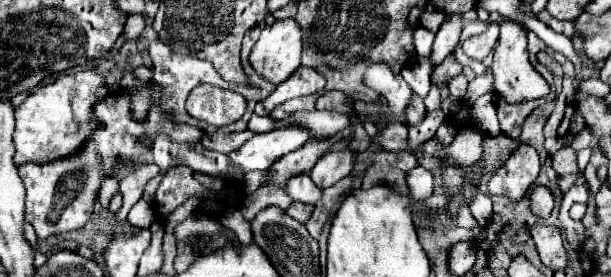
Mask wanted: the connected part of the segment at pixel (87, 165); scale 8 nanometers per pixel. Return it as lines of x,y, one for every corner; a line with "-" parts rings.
112,92
94,106
94,116
100,126
84,142
82,150
64,156
48,164
22,164
18,174
26,186
26,220
34,226
40,240
48,236
58,236
76,228
82,228
96,204
102,182
112,176
118,168
132,166
138,156
150,152
152,136
168,134
172,142
200,142
202,130
176,122
172,112
164,112
158,102
152,104
144,120
132,118
130,98
124,92

